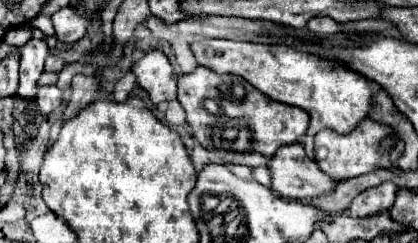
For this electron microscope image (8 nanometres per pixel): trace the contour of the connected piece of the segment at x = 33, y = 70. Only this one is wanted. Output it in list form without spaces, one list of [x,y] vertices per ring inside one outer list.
[[[28,40],[22,48],[22,58],[20,58],[20,86],[18,86],[18,96],[20,98],[36,98],[36,82],[44,70],[44,60],[50,54],[50,48],[44,40]]]

